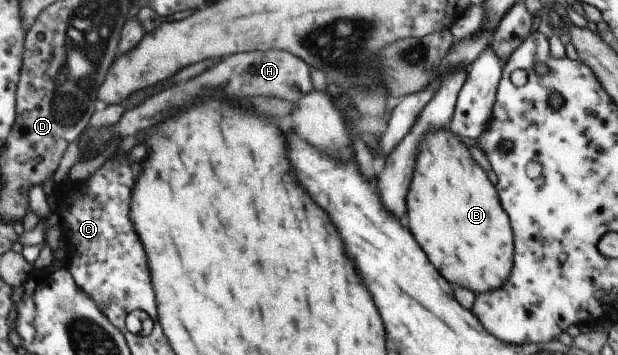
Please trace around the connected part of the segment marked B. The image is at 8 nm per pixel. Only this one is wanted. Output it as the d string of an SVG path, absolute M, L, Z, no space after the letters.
M448 127L426 131L417 142L414 172L406 194L406 218L408 230L416 234L416 242L424 246L424 254L436 262L436 270L448 278L448 282L468 288L474 294L499 289L507 280L512 268L514 249L513 232L507 214L498 202L499 195L488 182L486 172L472 160L468 148L458 140L458 135Z

